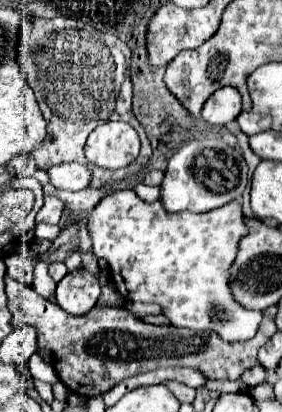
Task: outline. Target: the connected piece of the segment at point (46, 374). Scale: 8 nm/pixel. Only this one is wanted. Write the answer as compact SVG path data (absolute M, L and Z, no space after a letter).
M35 352L29 359L28 363L29 371L33 378L53 385L59 380L53 365L47 365Z

